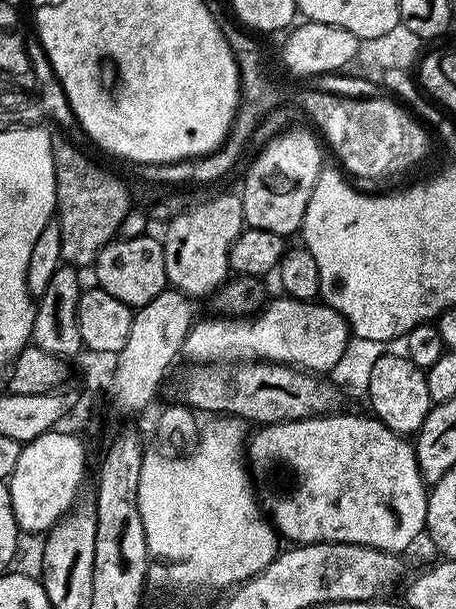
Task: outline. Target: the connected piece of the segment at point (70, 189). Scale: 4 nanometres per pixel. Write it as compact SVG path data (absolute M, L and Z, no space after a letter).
M68 138L52 139L54 176L56 177L56 213L62 232L62 259L73 268L91 267L107 242L119 235L122 220L134 202L128 199L128 190L120 178L91 162Z

